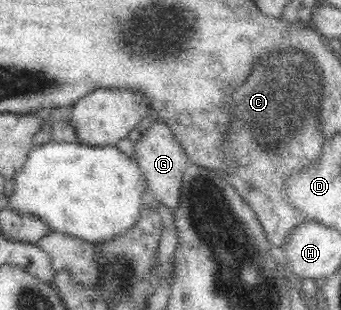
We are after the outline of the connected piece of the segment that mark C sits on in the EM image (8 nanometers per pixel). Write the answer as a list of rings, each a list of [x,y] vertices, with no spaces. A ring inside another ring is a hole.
[[[280,50],[262,56],[253,65],[250,77],[244,85],[238,85],[230,99],[225,101],[229,105],[229,128],[221,139],[221,151],[227,161],[233,161],[233,172],[224,175],[225,180],[238,192],[248,207],[254,210],[259,224],[271,245],[282,247],[285,237],[299,224],[304,222],[301,211],[294,209],[285,196],[285,181],[302,168],[309,166],[318,159],[322,146],[325,144],[322,128],[318,123],[318,111],[322,101],[322,81],[320,72],[316,70],[314,58],[300,52],[300,50]]]

